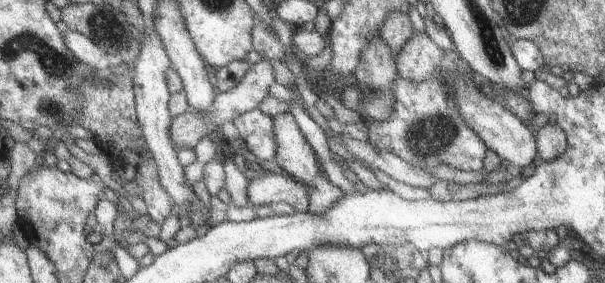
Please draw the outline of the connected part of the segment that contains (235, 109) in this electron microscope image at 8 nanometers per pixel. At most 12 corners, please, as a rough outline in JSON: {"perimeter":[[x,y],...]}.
{"perimeter":[[269,60],[250,65],[237,86],[216,93],[205,114],[169,122],[175,152],[192,149],[237,114],[256,108],[275,83]]}

